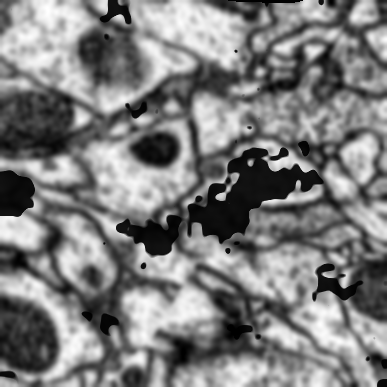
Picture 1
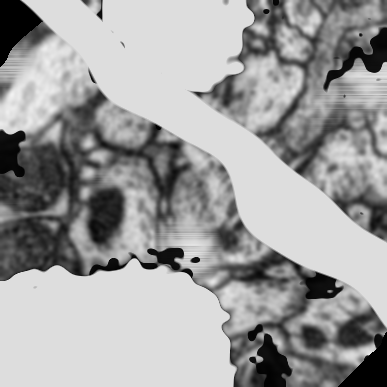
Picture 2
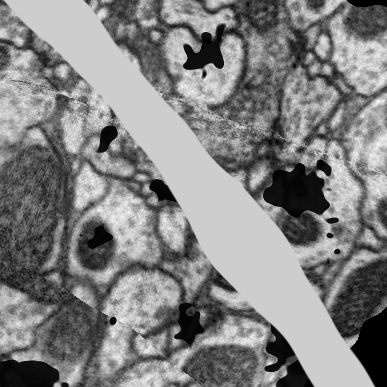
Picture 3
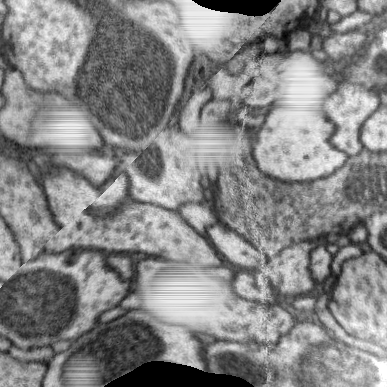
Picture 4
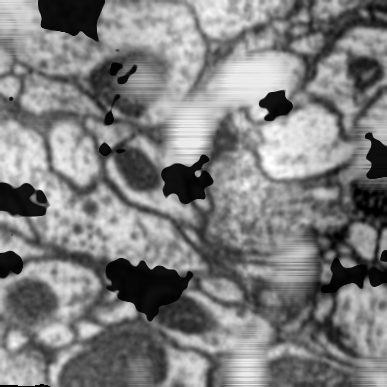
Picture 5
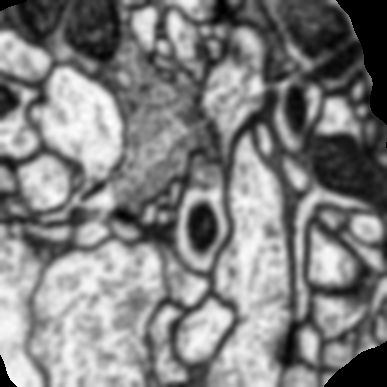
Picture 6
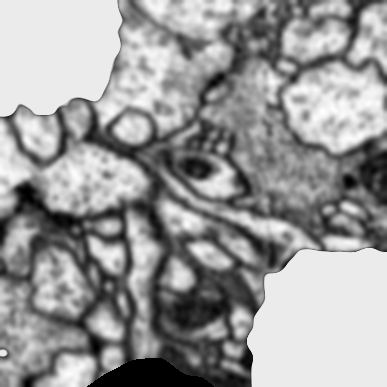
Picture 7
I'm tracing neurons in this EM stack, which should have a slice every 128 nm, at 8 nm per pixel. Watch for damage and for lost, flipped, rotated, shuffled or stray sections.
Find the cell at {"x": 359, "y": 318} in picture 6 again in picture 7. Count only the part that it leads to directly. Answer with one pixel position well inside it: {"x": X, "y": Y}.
{"x": 61, "y": 289}

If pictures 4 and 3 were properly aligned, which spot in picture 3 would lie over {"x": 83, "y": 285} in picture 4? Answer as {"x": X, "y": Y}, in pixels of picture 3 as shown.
{"x": 211, "y": 339}

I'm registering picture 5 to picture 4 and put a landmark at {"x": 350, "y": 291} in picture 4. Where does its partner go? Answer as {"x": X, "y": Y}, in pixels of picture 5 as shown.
{"x": 343, "y": 312}

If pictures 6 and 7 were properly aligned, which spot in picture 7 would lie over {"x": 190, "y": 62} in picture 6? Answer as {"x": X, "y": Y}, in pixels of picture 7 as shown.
{"x": 326, "y": 241}

